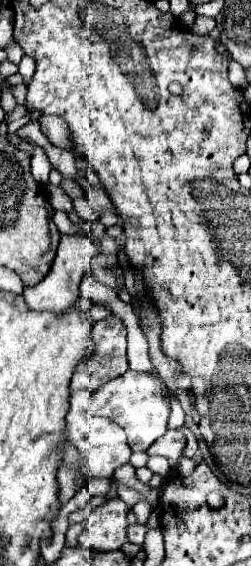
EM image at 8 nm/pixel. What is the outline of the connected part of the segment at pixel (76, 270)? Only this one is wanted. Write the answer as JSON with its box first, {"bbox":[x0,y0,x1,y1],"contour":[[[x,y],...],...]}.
{"bbox":[22,236,98,314],"contour":[[[62,236],[60,244],[58,244],[58,254],[52,262],[52,268],[50,272],[46,274],[46,278],[42,282],[38,282],[36,286],[32,288],[24,288],[22,296],[28,304],[30,310],[46,310],[46,312],[54,312],[54,314],[64,314],[68,312],[74,302],[80,298],[80,282],[82,282],[82,276],[84,272],[88,270],[92,258],[98,254],[94,242],[86,236]]]}

